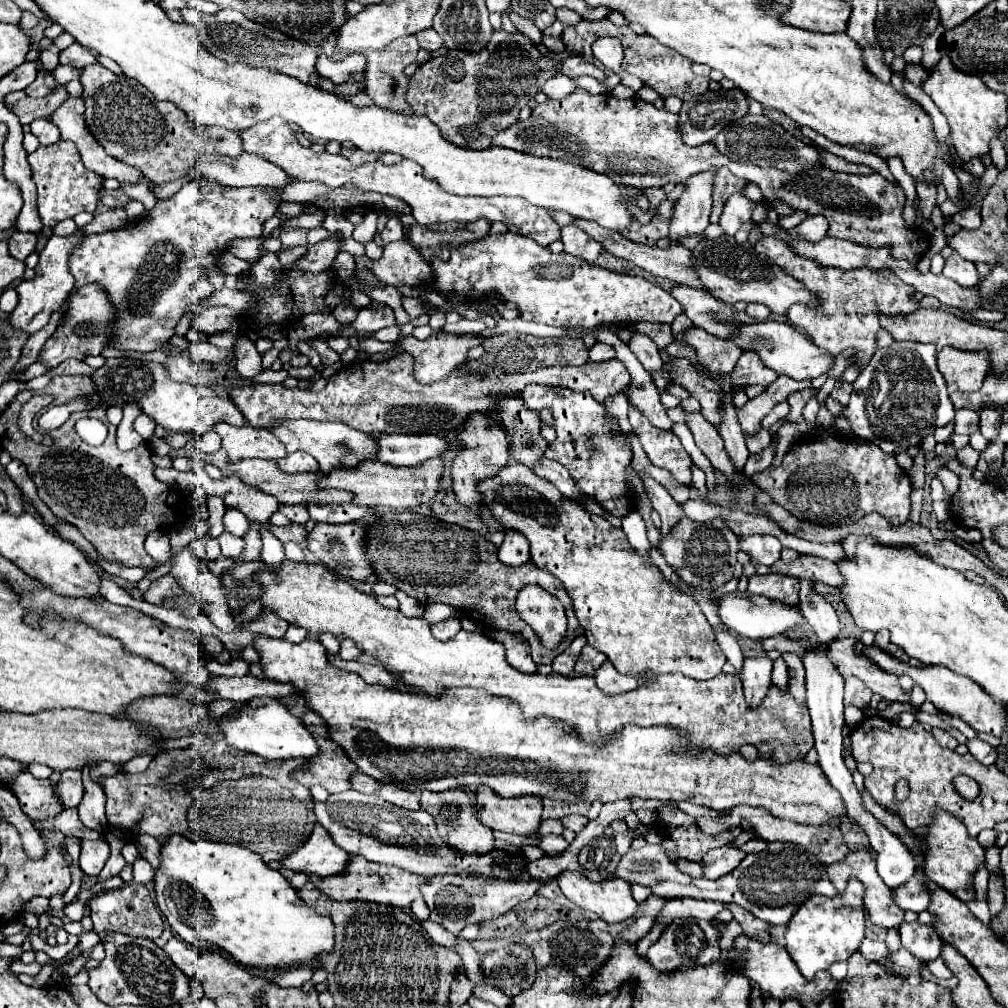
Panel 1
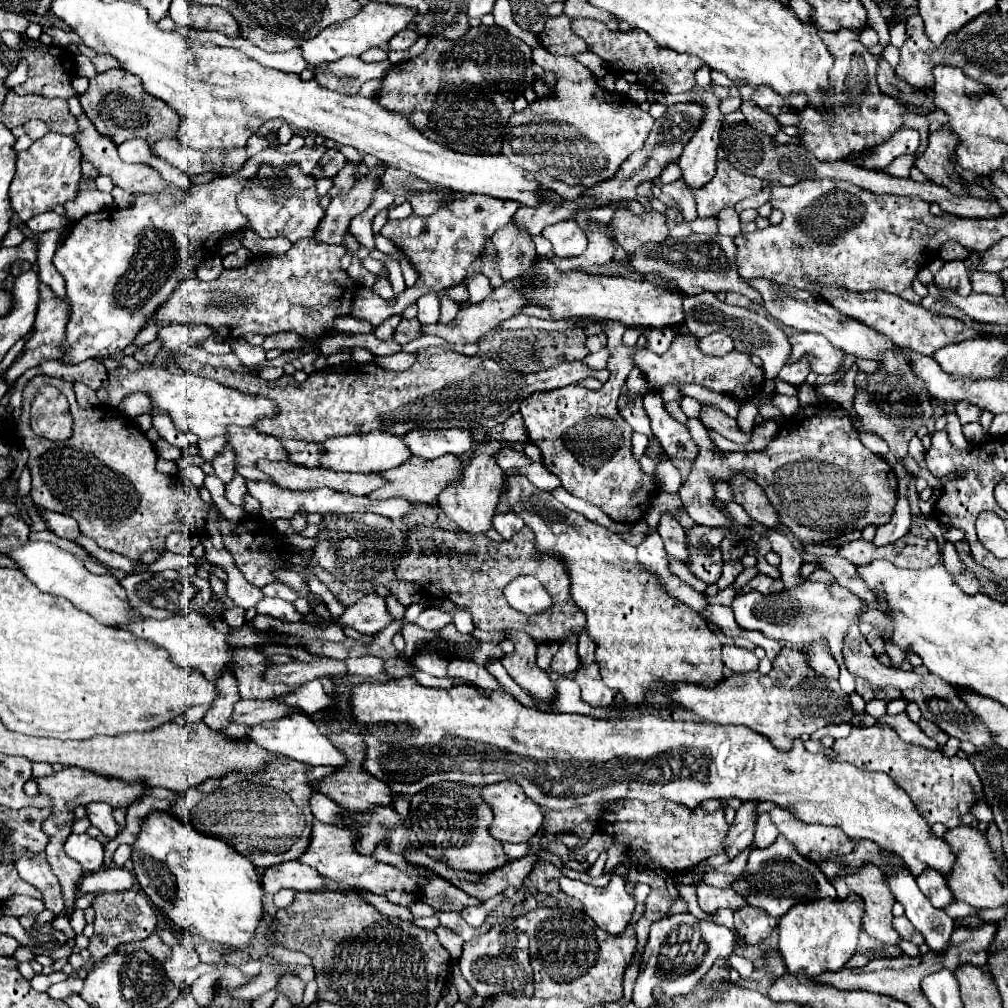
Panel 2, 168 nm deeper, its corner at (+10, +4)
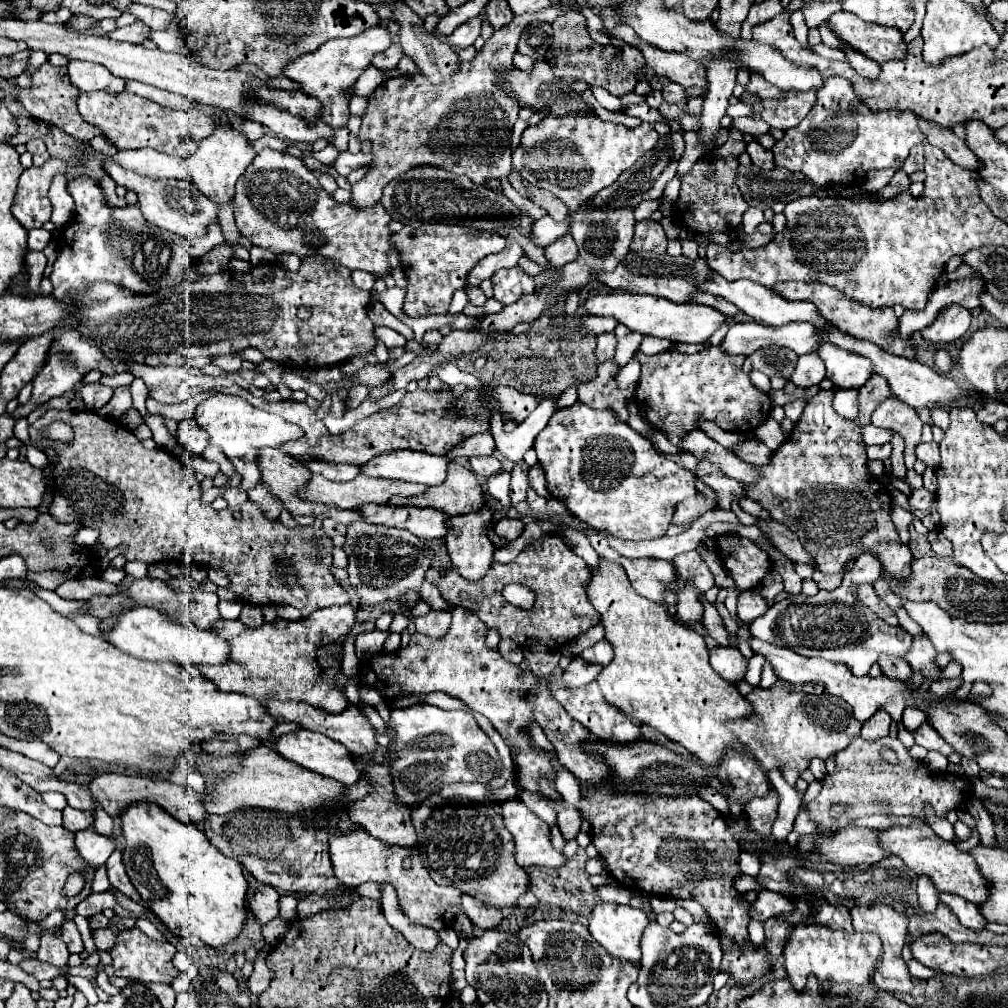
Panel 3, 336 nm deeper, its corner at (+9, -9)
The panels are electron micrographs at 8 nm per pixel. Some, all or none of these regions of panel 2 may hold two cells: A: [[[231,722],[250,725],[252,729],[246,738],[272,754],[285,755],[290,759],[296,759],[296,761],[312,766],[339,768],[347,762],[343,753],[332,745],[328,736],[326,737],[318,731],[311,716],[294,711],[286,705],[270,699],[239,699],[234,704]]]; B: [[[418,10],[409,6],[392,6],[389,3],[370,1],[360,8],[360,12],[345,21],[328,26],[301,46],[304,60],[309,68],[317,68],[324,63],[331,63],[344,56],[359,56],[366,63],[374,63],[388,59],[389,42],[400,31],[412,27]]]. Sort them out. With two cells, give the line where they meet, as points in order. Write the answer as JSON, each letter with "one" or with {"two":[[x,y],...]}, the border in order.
{"A":{"two":[[293,711],[271,721],[260,722],[251,726]]},"B":{"two":[[386,49],[380,46],[370,46],[359,56]]}}

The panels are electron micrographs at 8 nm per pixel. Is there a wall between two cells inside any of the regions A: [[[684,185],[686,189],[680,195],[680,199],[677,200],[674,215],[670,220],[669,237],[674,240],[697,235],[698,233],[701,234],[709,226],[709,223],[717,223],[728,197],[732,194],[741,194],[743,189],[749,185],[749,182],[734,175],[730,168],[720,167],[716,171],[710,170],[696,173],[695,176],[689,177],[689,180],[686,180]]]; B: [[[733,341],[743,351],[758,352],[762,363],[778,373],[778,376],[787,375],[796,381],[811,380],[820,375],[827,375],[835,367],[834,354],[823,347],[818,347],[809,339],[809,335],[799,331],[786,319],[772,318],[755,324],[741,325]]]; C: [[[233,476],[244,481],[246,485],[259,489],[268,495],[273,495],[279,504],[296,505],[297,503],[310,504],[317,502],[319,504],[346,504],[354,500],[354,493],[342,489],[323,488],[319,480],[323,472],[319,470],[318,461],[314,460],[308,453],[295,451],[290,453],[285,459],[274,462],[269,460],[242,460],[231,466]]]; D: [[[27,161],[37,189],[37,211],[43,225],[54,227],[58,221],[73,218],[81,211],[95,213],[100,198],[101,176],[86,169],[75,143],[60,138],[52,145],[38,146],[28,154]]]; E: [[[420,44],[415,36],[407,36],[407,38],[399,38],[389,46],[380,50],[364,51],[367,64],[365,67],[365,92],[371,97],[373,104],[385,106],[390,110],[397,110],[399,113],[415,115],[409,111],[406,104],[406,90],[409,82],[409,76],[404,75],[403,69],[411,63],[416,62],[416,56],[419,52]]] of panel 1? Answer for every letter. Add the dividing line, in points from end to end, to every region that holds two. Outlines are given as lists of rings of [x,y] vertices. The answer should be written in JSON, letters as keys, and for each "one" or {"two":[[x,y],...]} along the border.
{"A":{"two":[[715,171],[711,193],[712,205],[708,218],[710,222]]},"B":"one","C":{"two":[[276,462],[284,472],[318,470]]},"D":"one","E":"one"}

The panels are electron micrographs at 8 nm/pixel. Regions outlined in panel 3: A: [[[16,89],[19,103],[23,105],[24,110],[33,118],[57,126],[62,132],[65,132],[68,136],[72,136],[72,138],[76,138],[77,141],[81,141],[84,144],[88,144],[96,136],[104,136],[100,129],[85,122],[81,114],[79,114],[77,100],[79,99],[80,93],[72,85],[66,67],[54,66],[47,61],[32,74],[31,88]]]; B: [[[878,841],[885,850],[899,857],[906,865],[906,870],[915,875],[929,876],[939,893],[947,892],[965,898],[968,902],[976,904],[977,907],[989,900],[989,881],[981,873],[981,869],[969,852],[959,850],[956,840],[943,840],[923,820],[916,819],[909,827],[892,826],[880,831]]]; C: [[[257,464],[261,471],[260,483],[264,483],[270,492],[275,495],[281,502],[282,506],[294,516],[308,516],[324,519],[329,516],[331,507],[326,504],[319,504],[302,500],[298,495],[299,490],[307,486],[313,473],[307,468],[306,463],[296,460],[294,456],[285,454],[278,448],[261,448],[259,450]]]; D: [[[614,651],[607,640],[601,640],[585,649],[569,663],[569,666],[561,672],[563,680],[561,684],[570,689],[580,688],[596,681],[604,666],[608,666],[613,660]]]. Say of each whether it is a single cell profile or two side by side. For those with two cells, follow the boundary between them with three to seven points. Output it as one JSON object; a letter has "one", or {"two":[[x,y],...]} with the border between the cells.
{"A":"one","B":"one","C":"one","D":{"two":[[580,654],[585,660],[603,666]]}}

